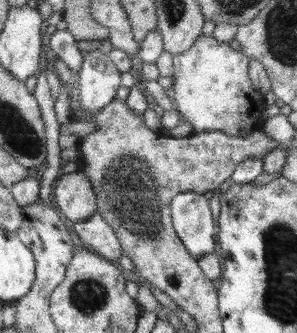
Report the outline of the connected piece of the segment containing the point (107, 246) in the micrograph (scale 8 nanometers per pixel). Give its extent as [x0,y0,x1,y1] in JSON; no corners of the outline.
[74,213,123,263]

